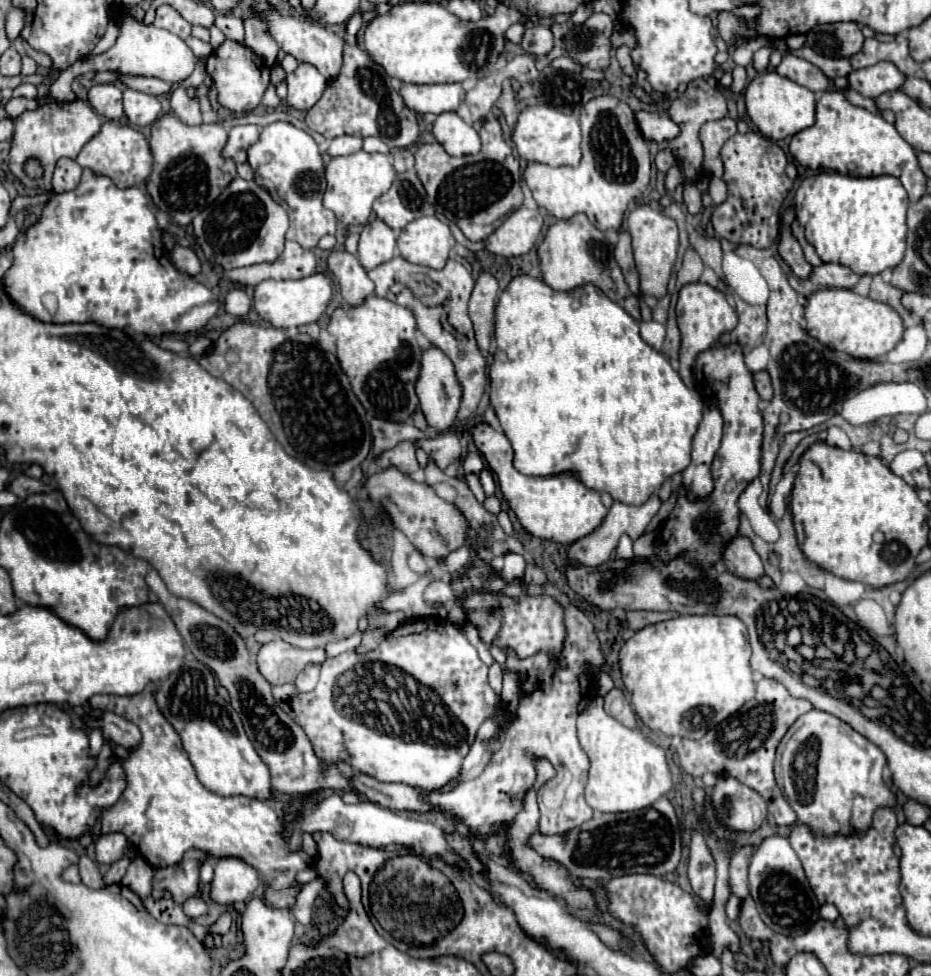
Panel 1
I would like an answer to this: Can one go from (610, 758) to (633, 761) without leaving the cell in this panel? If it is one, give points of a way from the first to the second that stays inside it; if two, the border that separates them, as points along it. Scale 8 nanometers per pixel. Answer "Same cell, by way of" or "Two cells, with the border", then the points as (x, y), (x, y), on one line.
Same cell, by way of (621, 766)

